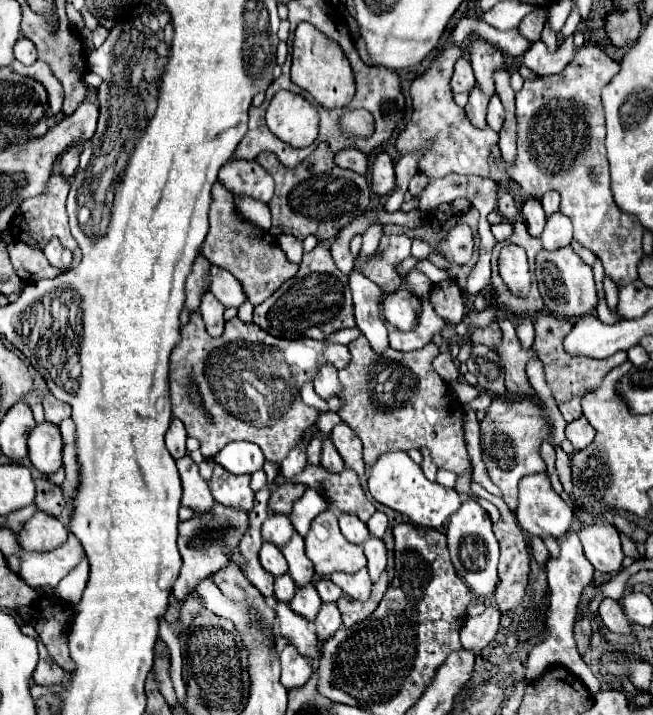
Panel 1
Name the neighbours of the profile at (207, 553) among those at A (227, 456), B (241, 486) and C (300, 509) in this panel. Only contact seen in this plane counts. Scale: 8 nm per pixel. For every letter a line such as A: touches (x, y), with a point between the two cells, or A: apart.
A: apart
B: touches (232, 507)
C: apart

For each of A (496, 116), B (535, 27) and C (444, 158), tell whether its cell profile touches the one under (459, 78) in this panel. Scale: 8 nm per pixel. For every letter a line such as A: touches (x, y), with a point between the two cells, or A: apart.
A: apart
B: apart
C: touches (453, 71)

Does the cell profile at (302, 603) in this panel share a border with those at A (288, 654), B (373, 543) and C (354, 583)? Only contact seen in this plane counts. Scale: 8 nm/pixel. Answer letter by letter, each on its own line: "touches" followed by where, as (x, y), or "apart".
A: apart
B: apart
C: apart

